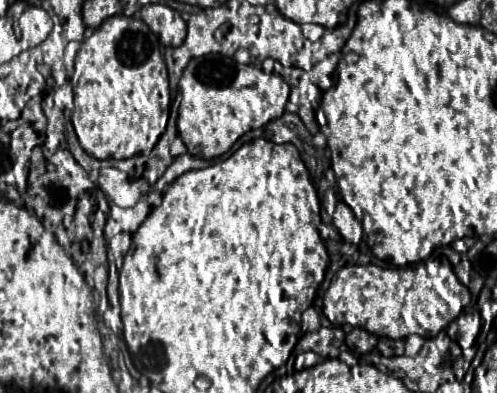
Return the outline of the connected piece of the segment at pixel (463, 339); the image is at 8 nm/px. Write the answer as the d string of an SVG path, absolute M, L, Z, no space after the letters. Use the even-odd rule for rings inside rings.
M461 314L454 322L458 326L460 348L474 345L472 342L476 342L476 335L481 330L480 314Z

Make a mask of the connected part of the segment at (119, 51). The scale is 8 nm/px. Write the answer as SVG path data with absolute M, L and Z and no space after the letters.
M114 15L106 19L92 37L82 41L76 55L76 69L70 79L74 87L72 125L82 149L96 159L128 159L152 149L164 133L172 101L166 63L160 55L158 37L140 19Z

